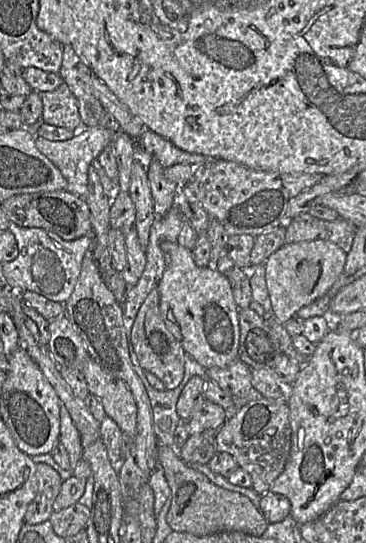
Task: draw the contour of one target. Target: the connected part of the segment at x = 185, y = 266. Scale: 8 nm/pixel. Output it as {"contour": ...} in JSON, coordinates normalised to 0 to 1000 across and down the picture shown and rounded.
{"contour":[[[451,442],[437,457],[454,479],[432,525],[451,600],[503,646],[563,680],[628,674],[653,657],[656,604],[653,567],[626,516],[585,492],[538,490],[525,460],[484,444]]]}

